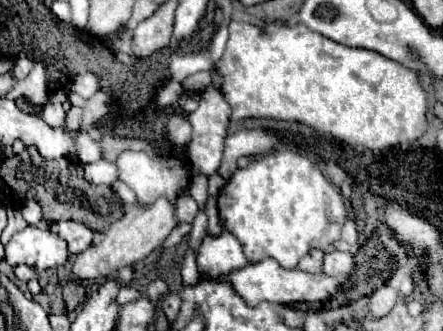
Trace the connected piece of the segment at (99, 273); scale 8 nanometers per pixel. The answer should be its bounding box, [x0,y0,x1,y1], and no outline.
[74,198,176,280]

